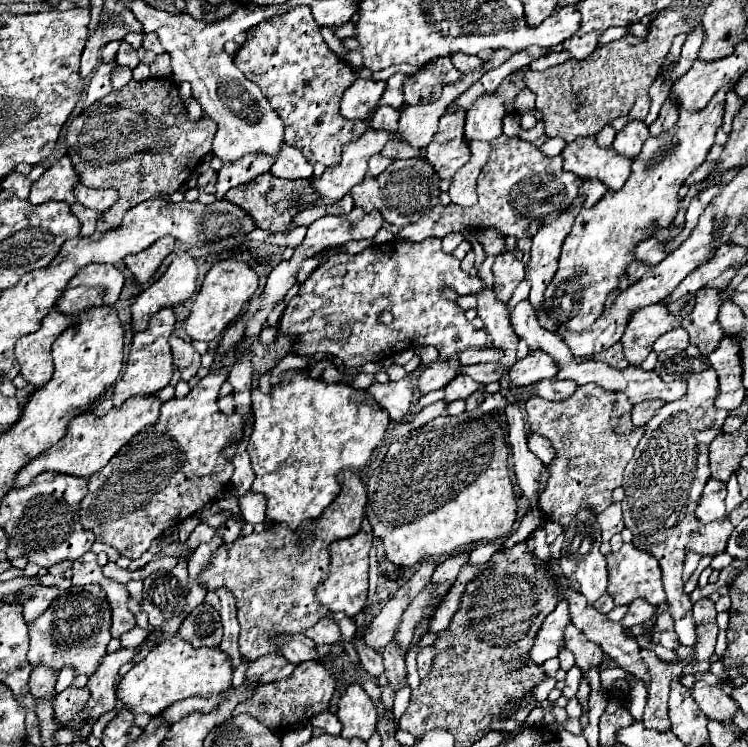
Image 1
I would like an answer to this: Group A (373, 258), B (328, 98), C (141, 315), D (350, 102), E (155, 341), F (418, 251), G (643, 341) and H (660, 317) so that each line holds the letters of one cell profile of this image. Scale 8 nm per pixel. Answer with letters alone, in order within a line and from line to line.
A F
B
C
D
E
G H

